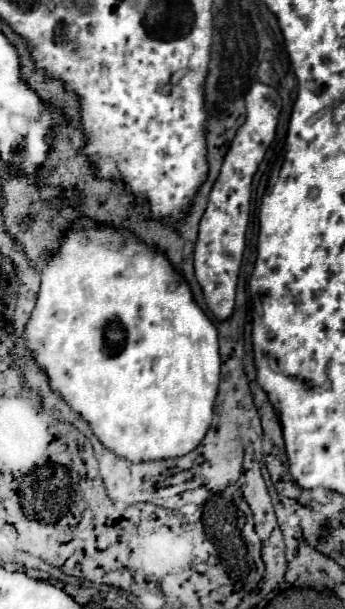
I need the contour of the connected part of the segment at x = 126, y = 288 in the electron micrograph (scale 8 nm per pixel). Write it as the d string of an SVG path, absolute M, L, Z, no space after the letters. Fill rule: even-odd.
M84 219L68 231L60 253L52 257L42 269L42 287L38 293L38 301L20 337L24 339L24 347L34 357L38 369L48 377L50 389L58 393L70 405L70 409L80 415L82 421L88 423L90 431L98 437L98 441L116 457L122 457L130 463L182 457L194 451L210 429L214 401L218 393L218 381L220 381L220 355L218 355L216 327L210 323L206 313L196 305L196 301L192 299L190 287L174 271L174 267L164 259L164 255L148 249L144 243L140 243L134 235L128 235L124 229L116 231L110 225L98 229L92 221ZM172 281L178 281L178 287L174 291L168 289Z

